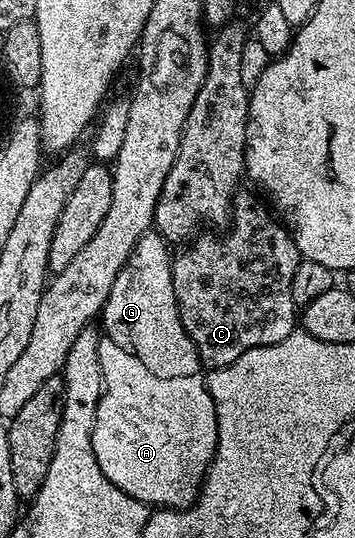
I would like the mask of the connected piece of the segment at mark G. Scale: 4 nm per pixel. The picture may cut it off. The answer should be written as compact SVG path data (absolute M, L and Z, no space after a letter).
M156 231L141 234L127 263L115 275L111 295L99 314L104 336L132 352L157 376L197 375L203 366L191 335L179 319L173 287L173 257L170 246Z

